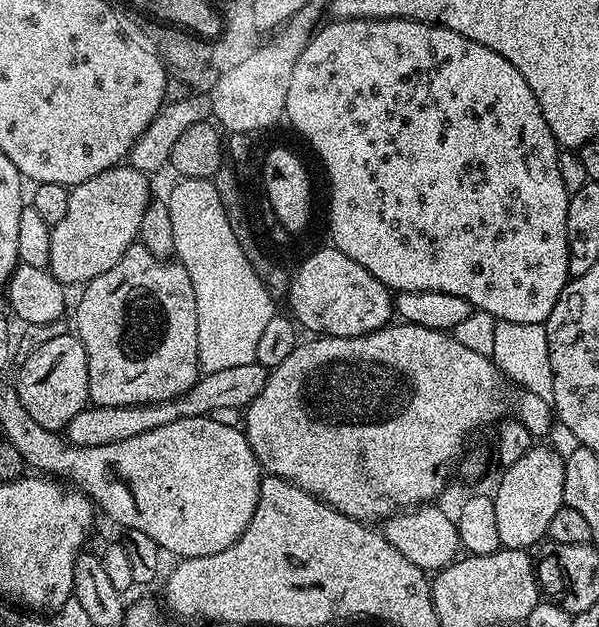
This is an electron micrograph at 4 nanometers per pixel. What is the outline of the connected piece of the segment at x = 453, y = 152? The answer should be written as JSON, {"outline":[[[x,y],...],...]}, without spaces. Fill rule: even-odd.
{"outline":[[[359,17],[358,19],[332,19],[321,24],[308,40],[308,46],[298,55],[298,63],[294,63],[294,75],[290,75],[290,88],[286,90],[286,121],[289,121],[302,136],[308,140],[308,145],[320,156],[324,169],[328,172],[328,181],[332,184],[332,206],[328,209],[328,225],[332,228],[331,244],[341,249],[354,263],[366,267],[374,279],[378,279],[390,291],[397,294],[404,292],[445,292],[448,295],[458,295],[461,299],[470,302],[473,310],[488,312],[497,321],[510,323],[538,323],[547,321],[550,311],[554,311],[554,303],[558,303],[558,295],[562,295],[564,286],[568,284],[568,232],[566,231],[566,215],[568,214],[568,188],[562,183],[562,174],[558,171],[558,155],[561,150],[556,144],[554,135],[538,107],[538,99],[534,99],[534,91],[526,87],[526,79],[514,67],[514,63],[506,63],[498,51],[490,51],[482,43],[474,43],[474,39],[466,39],[466,35],[458,35],[458,31],[450,31],[441,25],[427,25],[425,21],[407,21],[401,17]]]}

